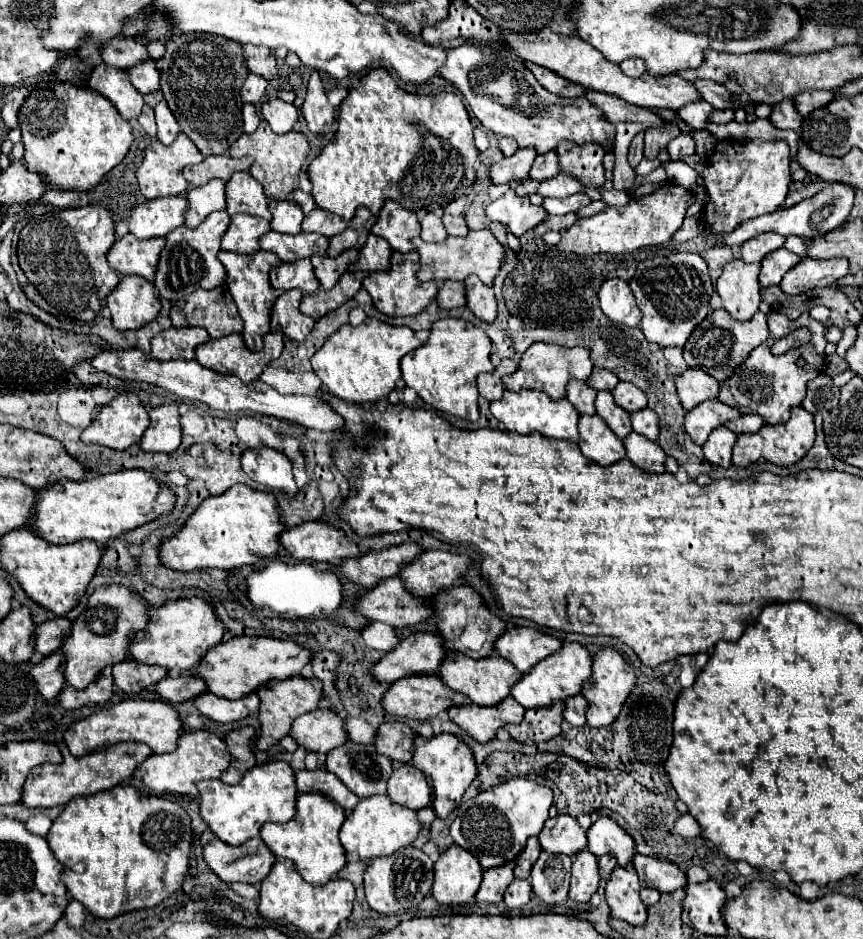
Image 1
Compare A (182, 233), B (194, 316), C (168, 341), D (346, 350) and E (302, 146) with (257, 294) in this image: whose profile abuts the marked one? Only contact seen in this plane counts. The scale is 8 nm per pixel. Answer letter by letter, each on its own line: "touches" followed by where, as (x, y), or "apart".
A: touches (223, 266)
B: touches (236, 306)
C: apart
D: apart
E: apart

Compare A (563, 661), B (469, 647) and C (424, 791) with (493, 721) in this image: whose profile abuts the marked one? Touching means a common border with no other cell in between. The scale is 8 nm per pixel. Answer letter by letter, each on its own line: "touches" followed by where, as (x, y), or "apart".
A: touches (519, 702)
B: apart
C: apart

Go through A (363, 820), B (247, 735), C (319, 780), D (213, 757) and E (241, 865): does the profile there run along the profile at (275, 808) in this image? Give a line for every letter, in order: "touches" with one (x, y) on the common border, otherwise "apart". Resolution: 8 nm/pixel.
A: apart
B: touches (241, 777)
C: touches (295, 783)
D: touches (202, 780)
E: touches (236, 845)

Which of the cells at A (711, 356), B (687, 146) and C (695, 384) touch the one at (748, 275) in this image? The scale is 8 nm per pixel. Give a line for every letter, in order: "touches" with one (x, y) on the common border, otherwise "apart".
A: touches (735, 318)
B: apart
C: apart

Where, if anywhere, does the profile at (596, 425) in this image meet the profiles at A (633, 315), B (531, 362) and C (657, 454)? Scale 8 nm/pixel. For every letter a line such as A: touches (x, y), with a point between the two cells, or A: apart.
A: apart
B: apart
C: touches (624, 448)

